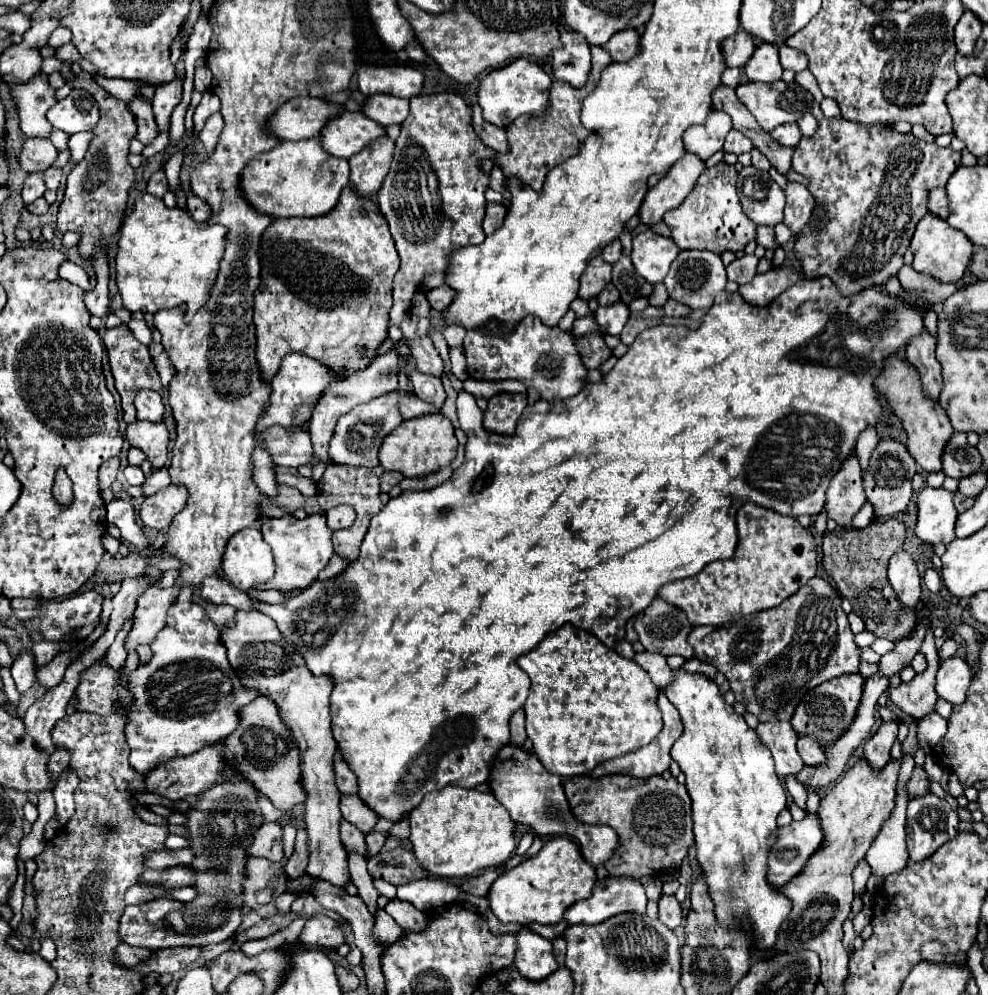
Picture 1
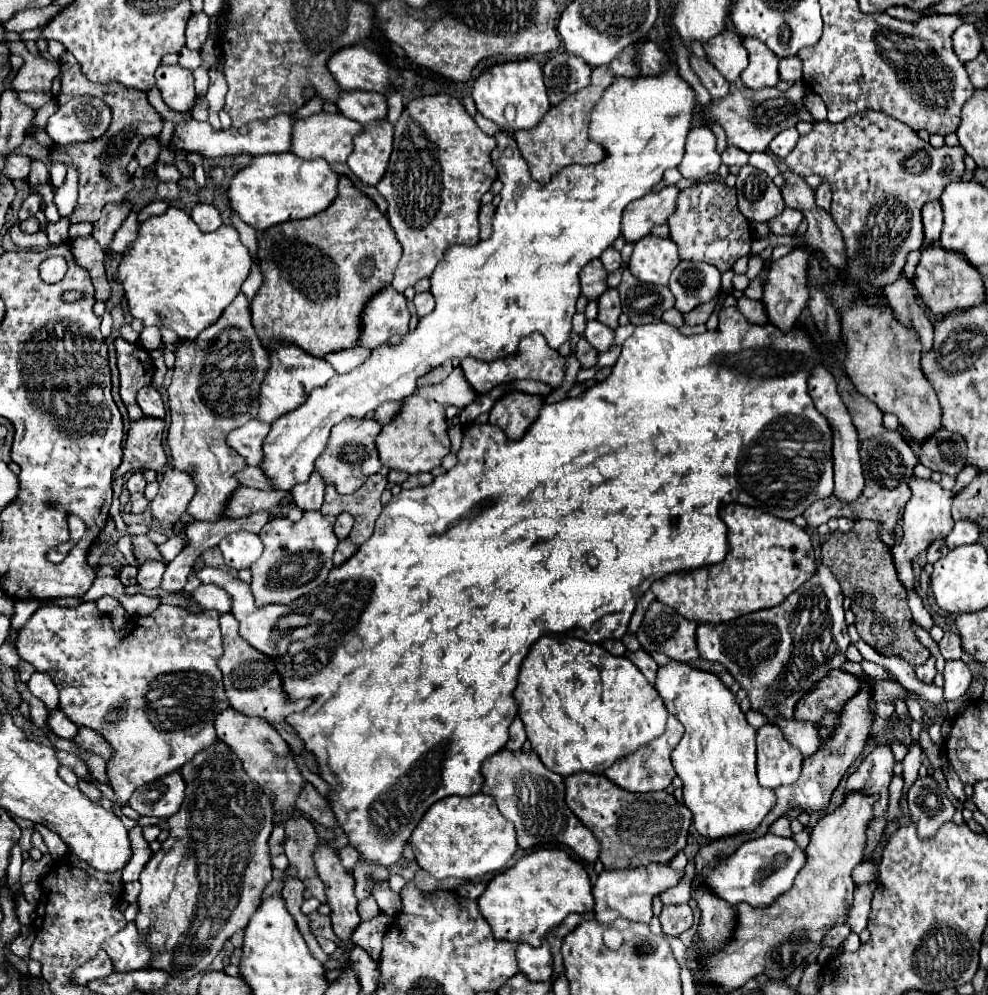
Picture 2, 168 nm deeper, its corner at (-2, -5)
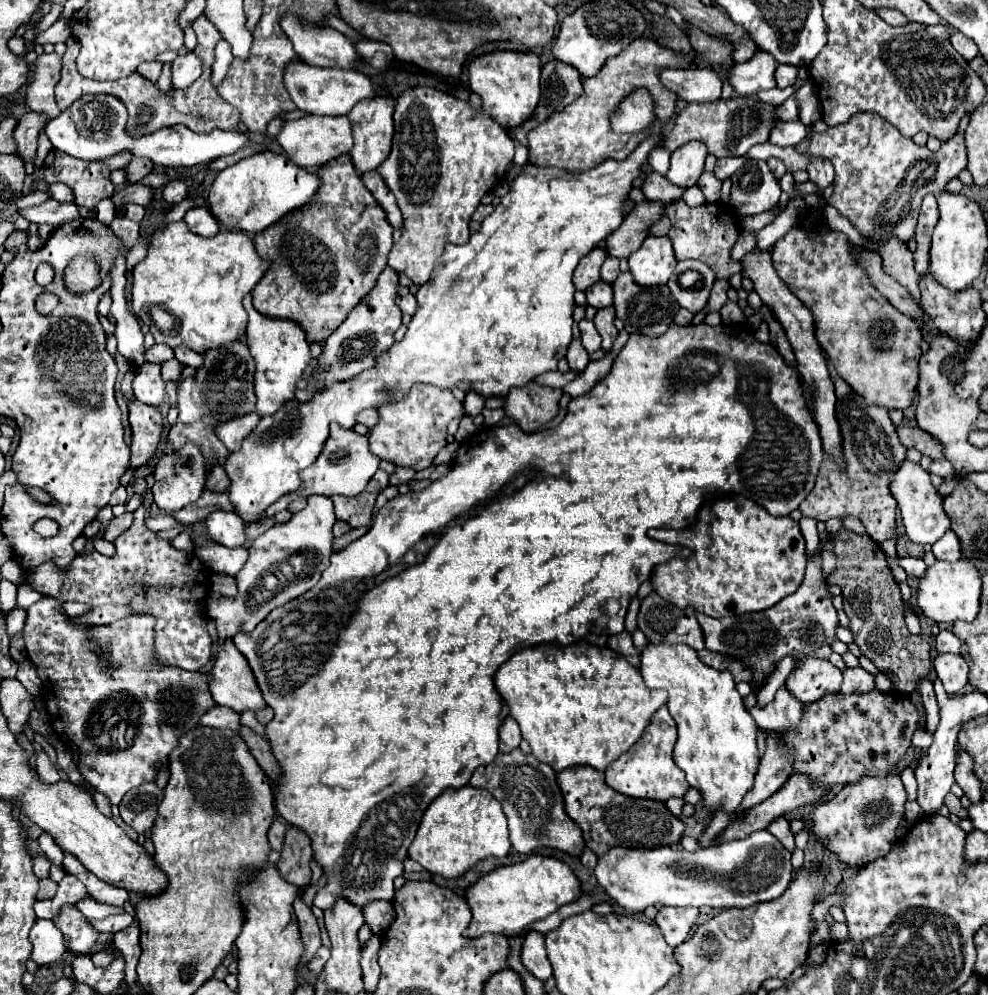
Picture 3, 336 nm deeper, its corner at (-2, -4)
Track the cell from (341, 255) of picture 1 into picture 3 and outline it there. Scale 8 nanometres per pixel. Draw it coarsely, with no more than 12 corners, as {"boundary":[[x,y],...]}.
{"boundary":[[348,154],[254,236],[254,308],[324,342],[394,232]]}

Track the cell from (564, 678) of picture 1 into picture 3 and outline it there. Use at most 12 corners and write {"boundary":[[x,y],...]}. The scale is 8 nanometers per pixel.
{"boundary":[[516,652],[494,686],[532,754],[606,770],[668,700],[624,656]]}

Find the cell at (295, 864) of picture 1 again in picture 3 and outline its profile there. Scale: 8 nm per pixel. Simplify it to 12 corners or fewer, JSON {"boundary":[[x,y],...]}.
{"boundary":[[294,902],[300,936],[306,946],[300,964],[306,964],[320,944],[314,914],[302,902]]}

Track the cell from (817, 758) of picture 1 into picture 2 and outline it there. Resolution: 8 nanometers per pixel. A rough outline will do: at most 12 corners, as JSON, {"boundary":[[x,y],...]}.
{"boundary":[[780,719],[788,743],[804,757],[818,751],[818,727],[796,719]]}

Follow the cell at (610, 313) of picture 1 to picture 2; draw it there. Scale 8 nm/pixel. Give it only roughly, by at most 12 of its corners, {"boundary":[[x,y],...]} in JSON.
{"boundary":[[588,321],[584,337],[600,353],[614,343],[614,329]]}

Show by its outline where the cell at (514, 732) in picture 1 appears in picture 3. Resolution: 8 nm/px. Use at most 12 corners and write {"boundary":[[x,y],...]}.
{"boundary":[[508,716],[500,726],[500,752],[518,748],[518,724]]}

